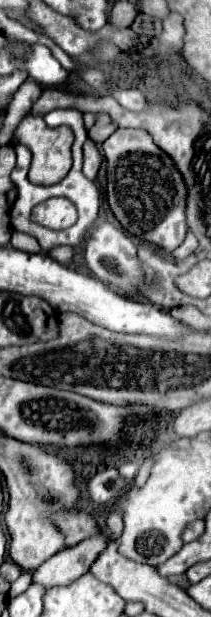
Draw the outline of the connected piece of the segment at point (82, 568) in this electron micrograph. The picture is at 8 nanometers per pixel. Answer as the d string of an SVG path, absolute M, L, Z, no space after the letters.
M109 530L105 532L107 536L83 540L75 548L67 548L51 556L33 572L33 584L41 584L47 590L55 586L73 584L79 576L87 574L99 552L105 548L105 538L109 538Z

